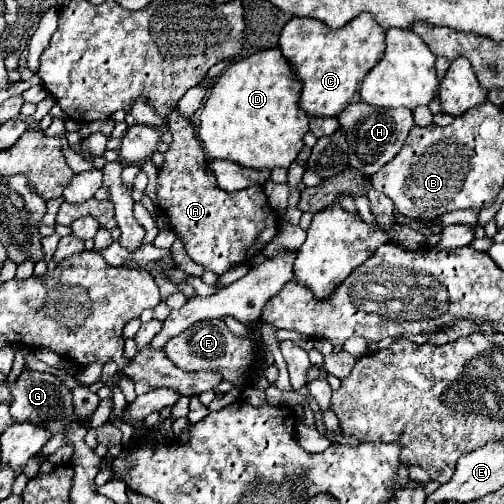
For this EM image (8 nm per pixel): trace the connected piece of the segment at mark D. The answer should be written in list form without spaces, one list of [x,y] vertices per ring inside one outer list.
[[[268,48],[250,54],[248,58],[240,58],[232,62],[220,78],[214,82],[210,96],[200,112],[200,128],[198,128],[198,140],[204,146],[204,152],[210,158],[220,160],[232,160],[240,166],[252,168],[252,170],[272,170],[276,166],[288,168],[300,148],[304,146],[304,132],[308,132],[308,116],[298,108],[298,96],[300,96],[300,82],[294,78],[286,58],[278,48]]]

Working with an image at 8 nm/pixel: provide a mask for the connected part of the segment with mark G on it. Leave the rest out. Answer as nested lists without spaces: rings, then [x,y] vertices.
[[[24,370],[18,380],[10,386],[12,392],[12,404],[10,414],[16,422],[30,422],[40,428],[46,428],[52,434],[64,432],[74,416],[74,402],[72,402],[72,390],[54,374],[42,374],[34,370]]]

